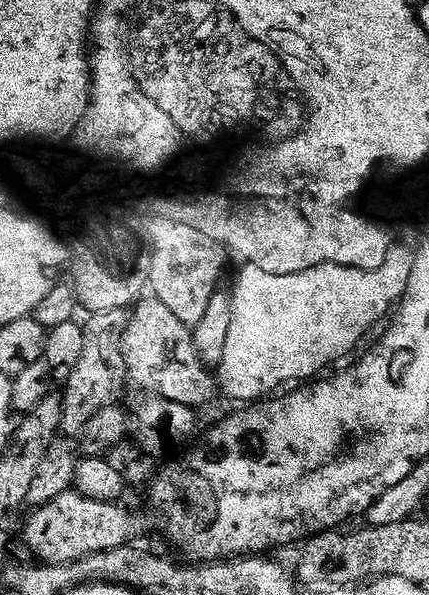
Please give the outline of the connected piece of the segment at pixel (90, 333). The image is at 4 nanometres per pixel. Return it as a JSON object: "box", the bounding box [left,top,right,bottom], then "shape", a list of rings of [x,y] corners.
{"box":[25,308,128,508],"shape":[[[122,308],[98,310],[89,313],[83,319],[81,349],[66,372],[64,378],[66,386],[61,391],[63,408],[60,429],[62,434],[52,440],[46,453],[42,454],[41,461],[38,462],[37,473],[30,482],[25,499],[31,507],[35,508],[48,503],[53,496],[73,485],[78,453],[74,450],[75,441],[72,442],[64,435],[72,437],[79,435],[81,426],[89,420],[91,414],[96,413],[102,405],[109,403],[115,397],[113,395],[122,382],[125,383],[127,372],[125,363],[122,362],[121,338],[127,321],[128,312]]]}

